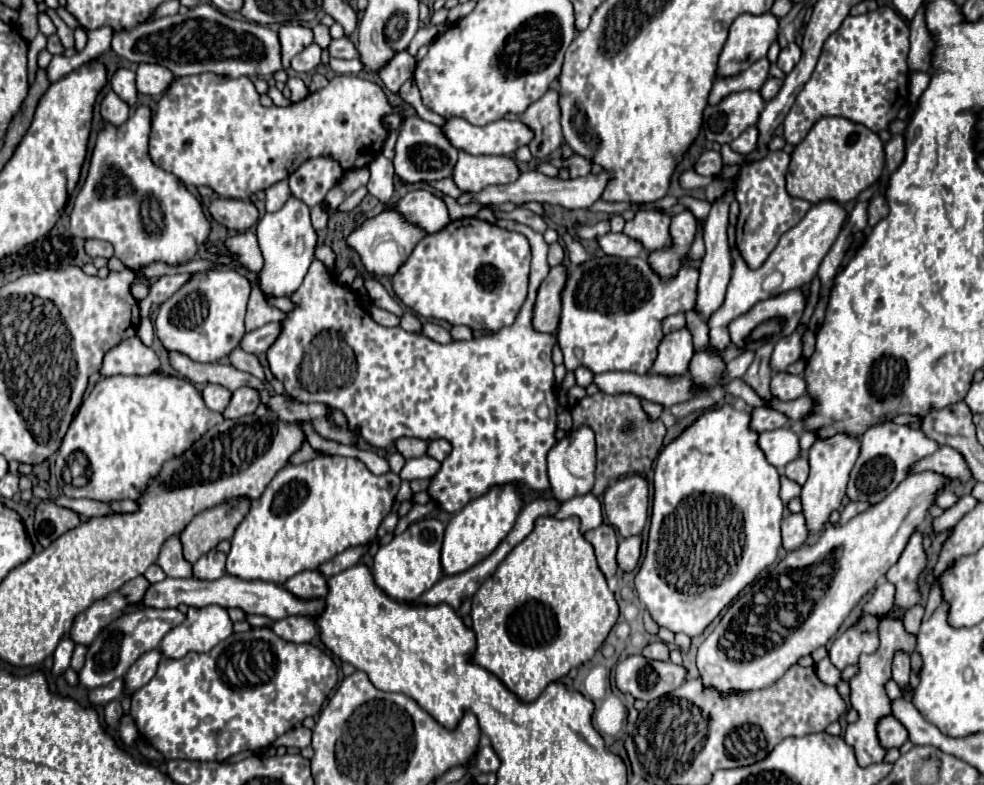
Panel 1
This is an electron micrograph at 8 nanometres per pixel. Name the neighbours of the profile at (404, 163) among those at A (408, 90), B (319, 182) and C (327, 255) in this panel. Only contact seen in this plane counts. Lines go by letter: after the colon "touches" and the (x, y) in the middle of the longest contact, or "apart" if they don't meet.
A: touches (429, 121)
B: apart
C: apart

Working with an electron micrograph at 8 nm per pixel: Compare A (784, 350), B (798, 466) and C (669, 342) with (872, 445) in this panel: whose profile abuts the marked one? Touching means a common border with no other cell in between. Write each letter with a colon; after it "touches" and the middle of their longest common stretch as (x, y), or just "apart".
A: apart
B: apart
C: apart

